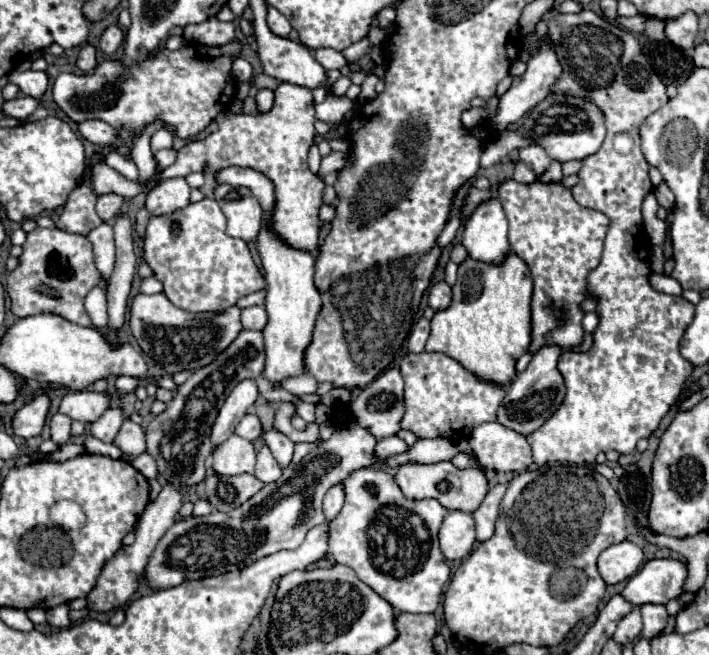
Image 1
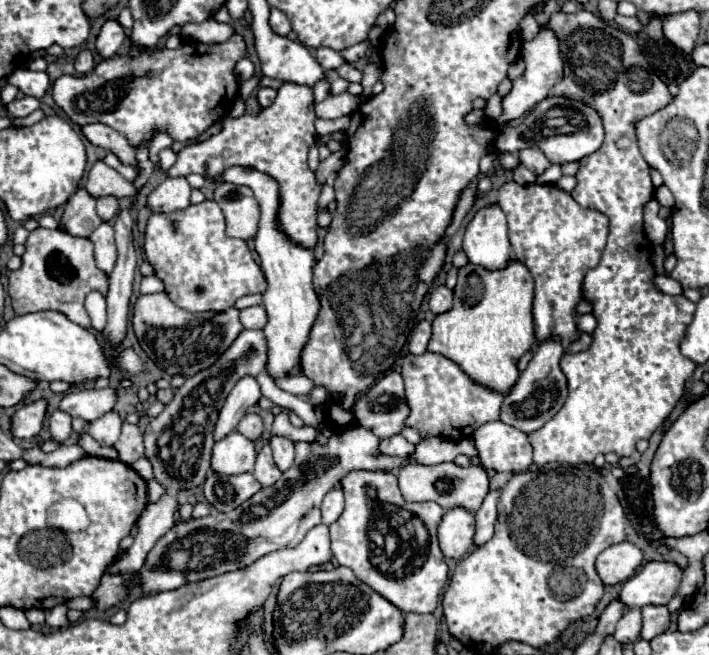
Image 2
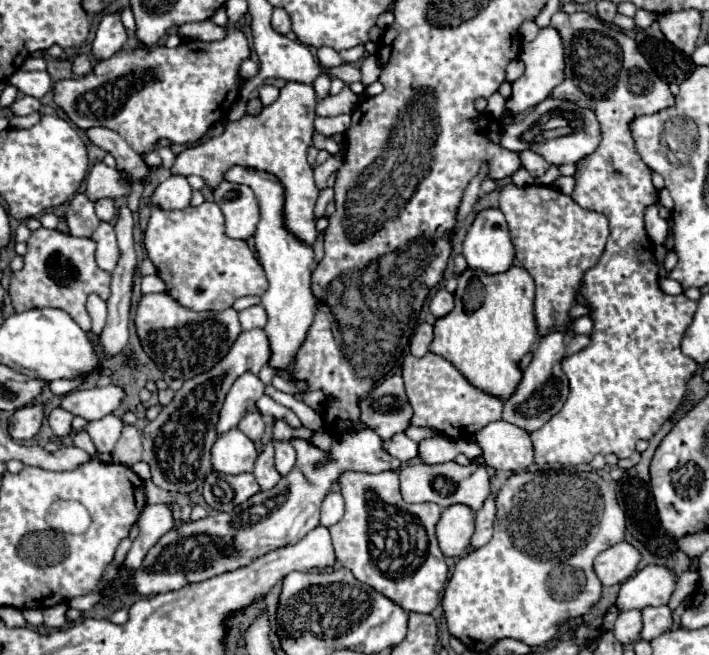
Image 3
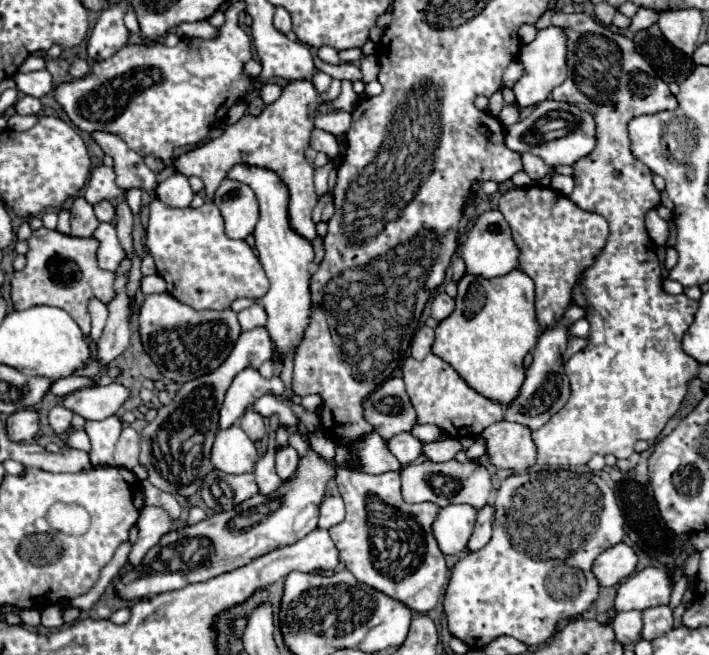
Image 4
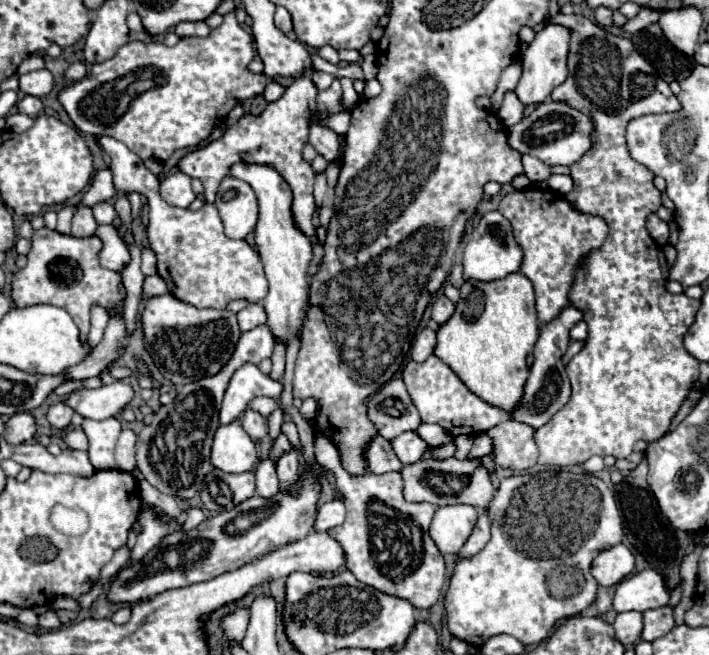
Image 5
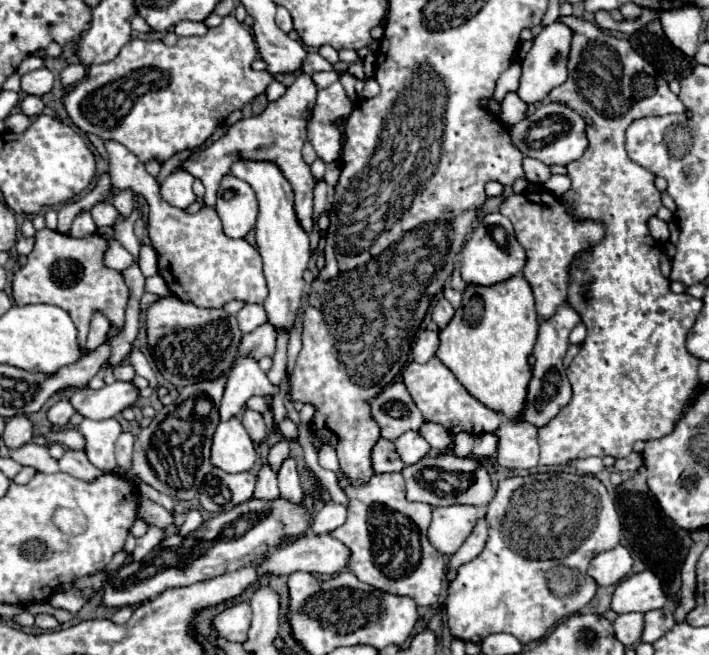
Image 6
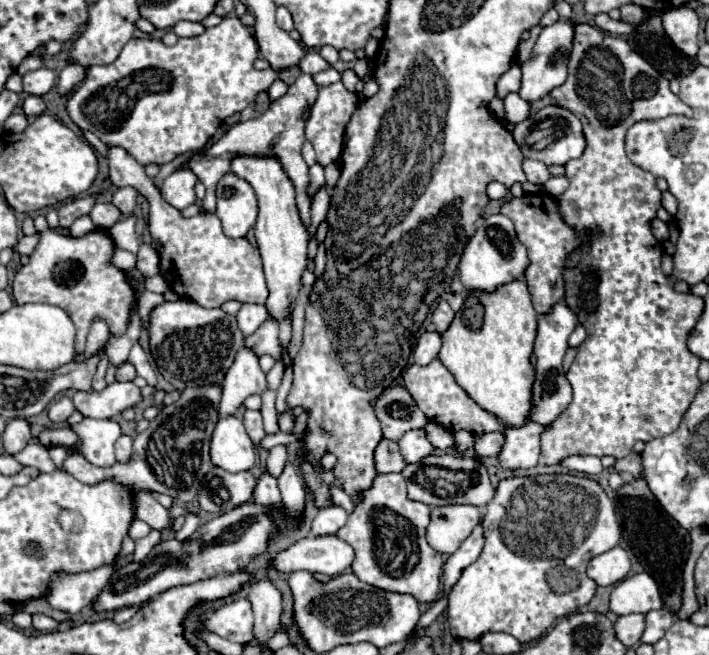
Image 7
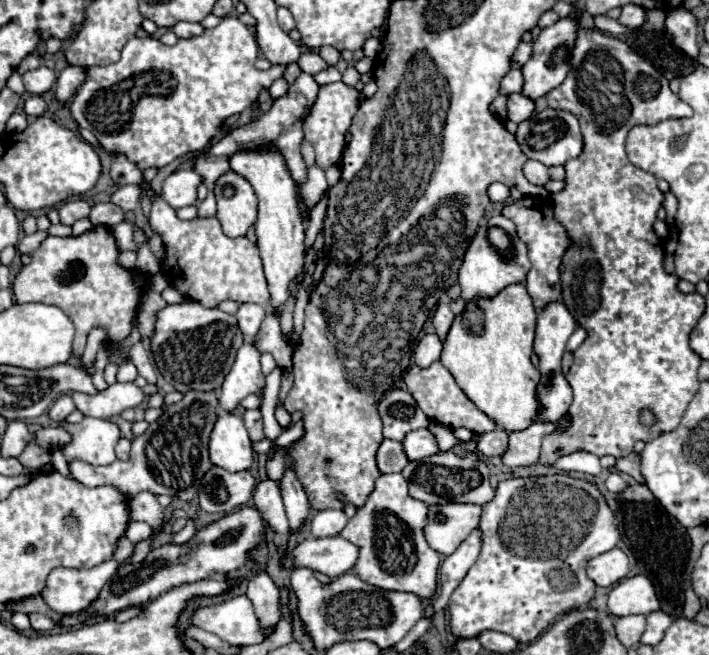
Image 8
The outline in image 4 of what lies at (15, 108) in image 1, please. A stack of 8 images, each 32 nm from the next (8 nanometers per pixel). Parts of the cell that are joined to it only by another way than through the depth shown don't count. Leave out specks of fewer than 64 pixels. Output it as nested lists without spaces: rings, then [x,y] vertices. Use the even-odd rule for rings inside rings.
[[[24,96],[24,98],[20,98],[20,100],[16,102],[14,108],[16,108],[18,114],[40,114],[42,104],[40,104],[40,100],[34,98],[34,96]]]

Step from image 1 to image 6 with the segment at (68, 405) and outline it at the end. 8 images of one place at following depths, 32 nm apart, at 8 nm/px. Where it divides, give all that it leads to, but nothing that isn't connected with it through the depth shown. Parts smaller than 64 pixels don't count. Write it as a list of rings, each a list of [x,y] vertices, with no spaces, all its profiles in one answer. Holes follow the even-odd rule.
[[[114,382],[102,390],[74,390],[70,392],[70,402],[86,418],[104,420],[114,418],[124,408],[134,406],[140,398],[140,390],[132,382]]]

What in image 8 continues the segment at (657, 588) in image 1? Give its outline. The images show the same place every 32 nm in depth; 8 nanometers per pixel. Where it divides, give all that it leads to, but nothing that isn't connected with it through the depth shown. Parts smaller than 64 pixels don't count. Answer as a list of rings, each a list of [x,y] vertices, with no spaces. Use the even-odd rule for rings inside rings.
[[[638,574],[626,580],[620,580],[608,594],[608,612],[614,616],[630,614],[648,614],[660,608],[658,596],[652,582]]]

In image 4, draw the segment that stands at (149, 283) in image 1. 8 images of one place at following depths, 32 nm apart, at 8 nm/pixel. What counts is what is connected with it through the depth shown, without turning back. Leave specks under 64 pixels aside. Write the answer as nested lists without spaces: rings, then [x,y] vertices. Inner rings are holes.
[[[152,274],[152,276],[144,276],[142,278],[141,290],[145,295],[164,294],[166,292],[166,284],[158,274]]]

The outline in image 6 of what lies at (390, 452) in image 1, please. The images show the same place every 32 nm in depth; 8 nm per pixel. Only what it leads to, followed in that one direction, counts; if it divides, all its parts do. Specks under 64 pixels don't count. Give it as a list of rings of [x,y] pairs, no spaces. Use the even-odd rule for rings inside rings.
[[[406,432],[394,444],[396,444],[396,450],[404,464],[416,464],[430,450],[430,444],[424,440],[424,436],[420,432]]]

